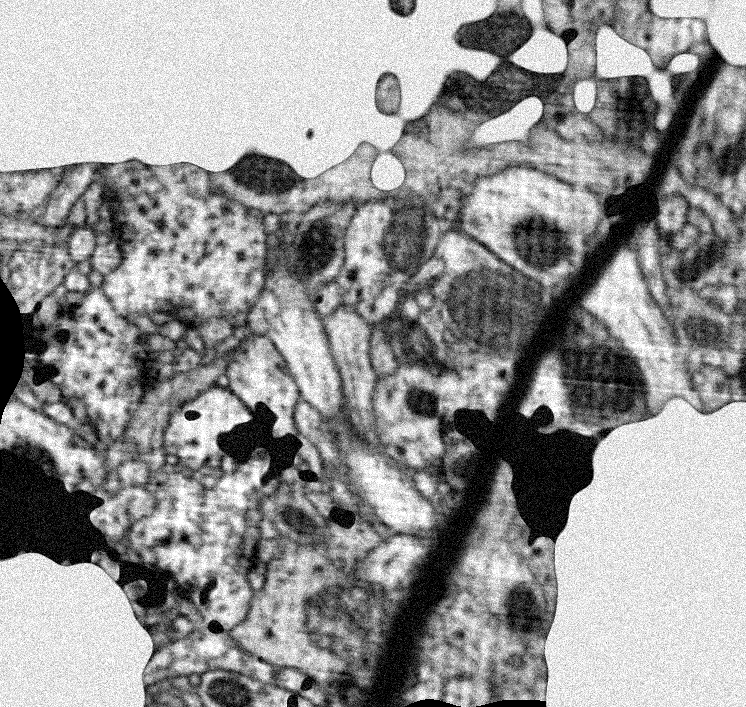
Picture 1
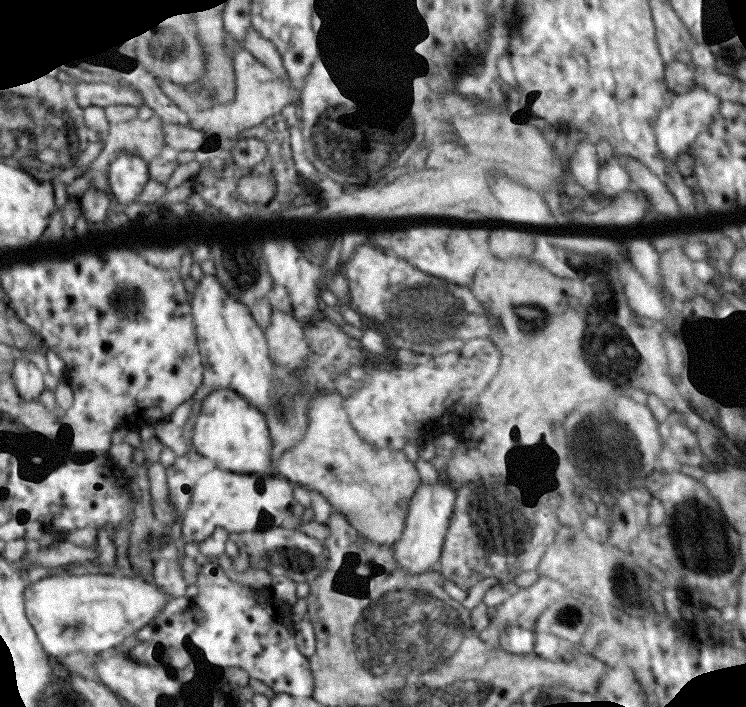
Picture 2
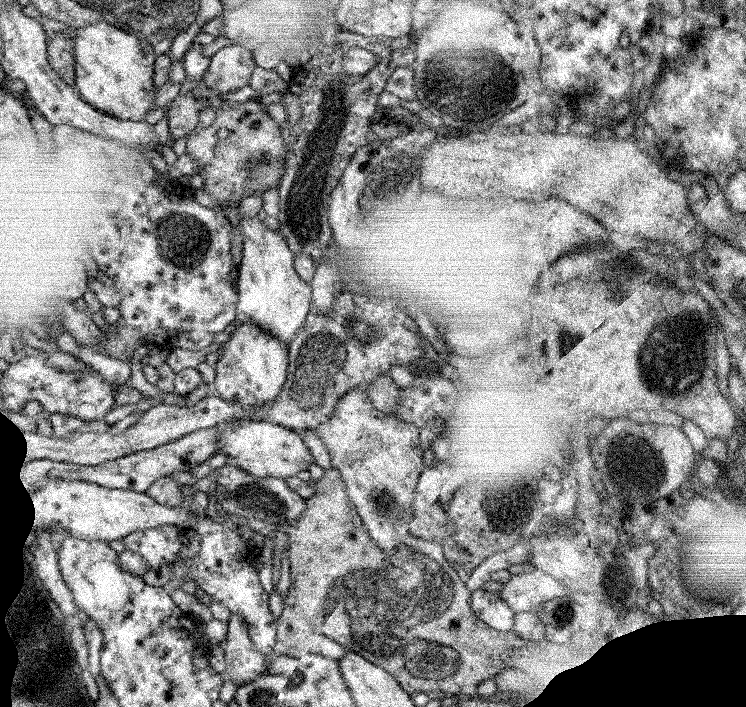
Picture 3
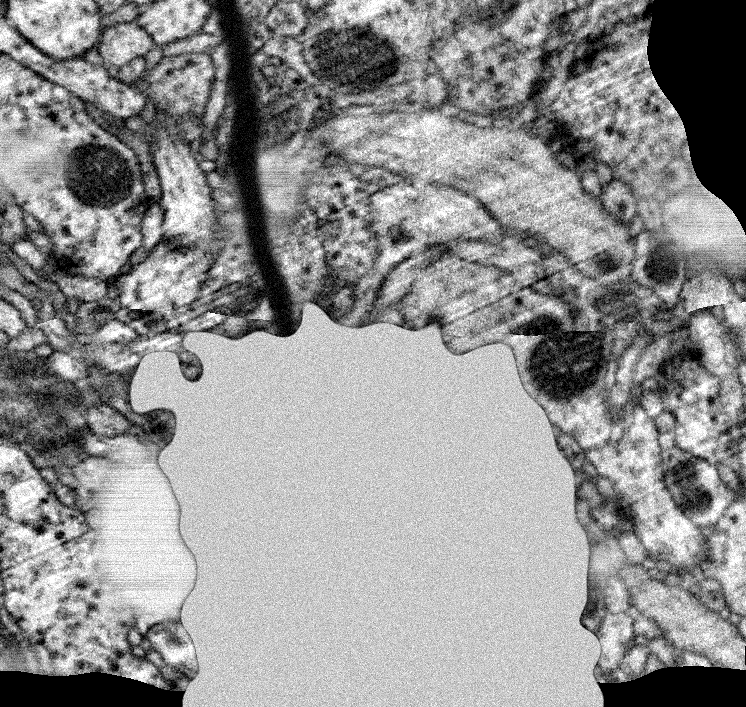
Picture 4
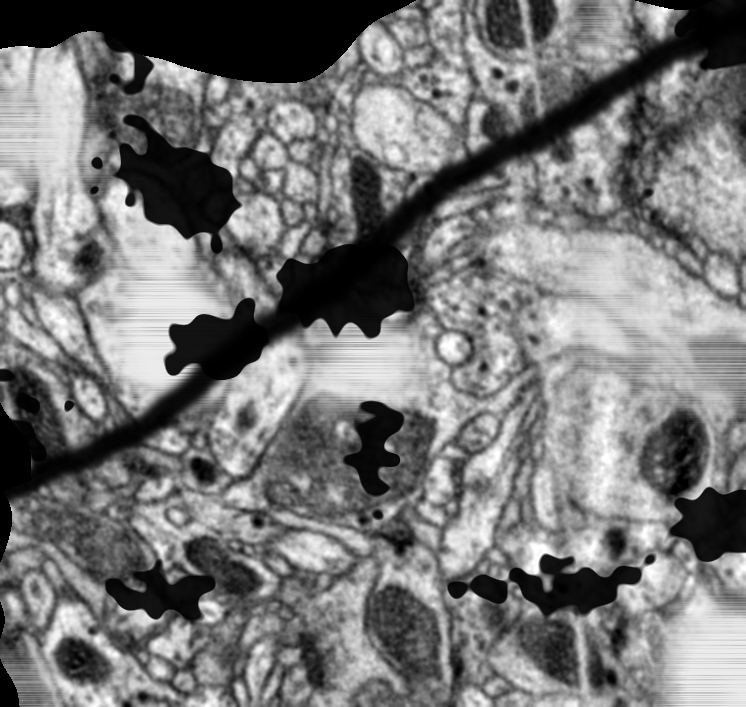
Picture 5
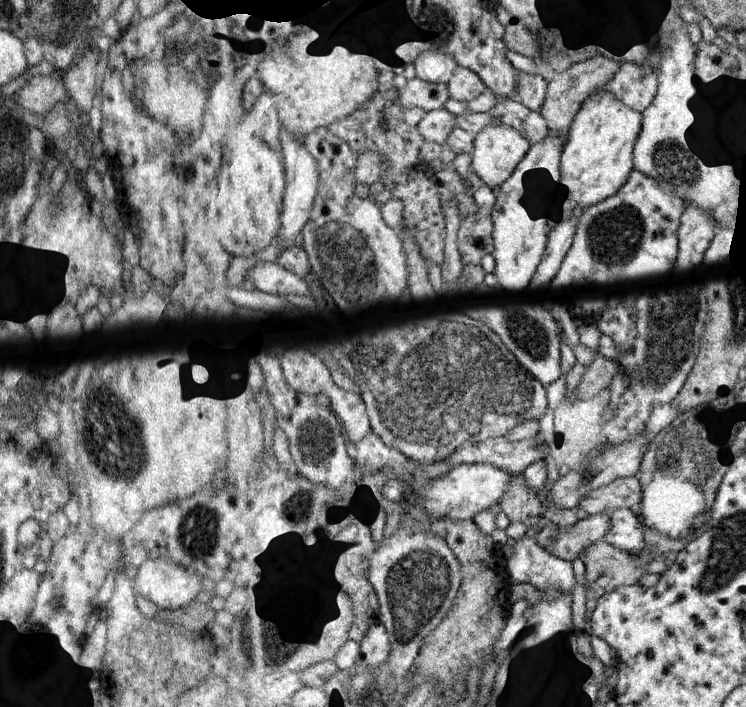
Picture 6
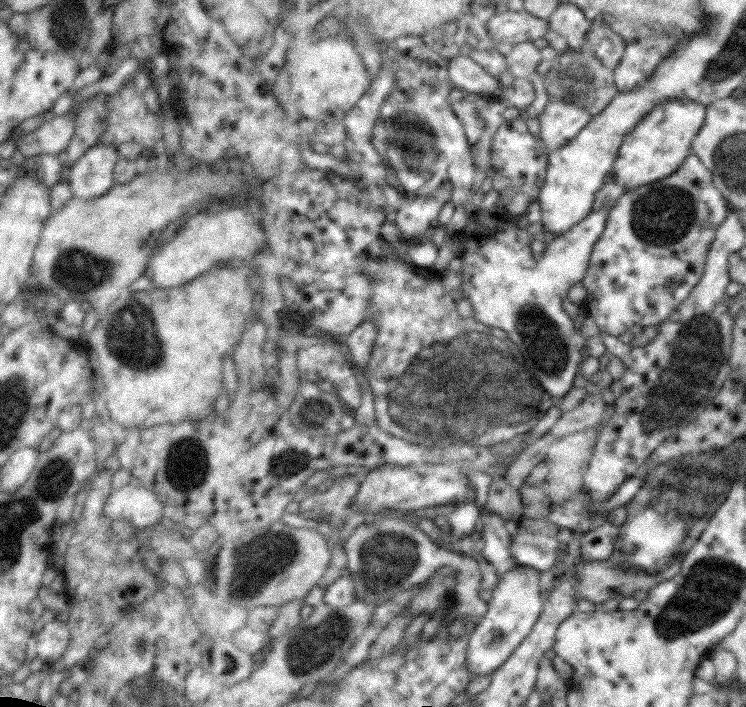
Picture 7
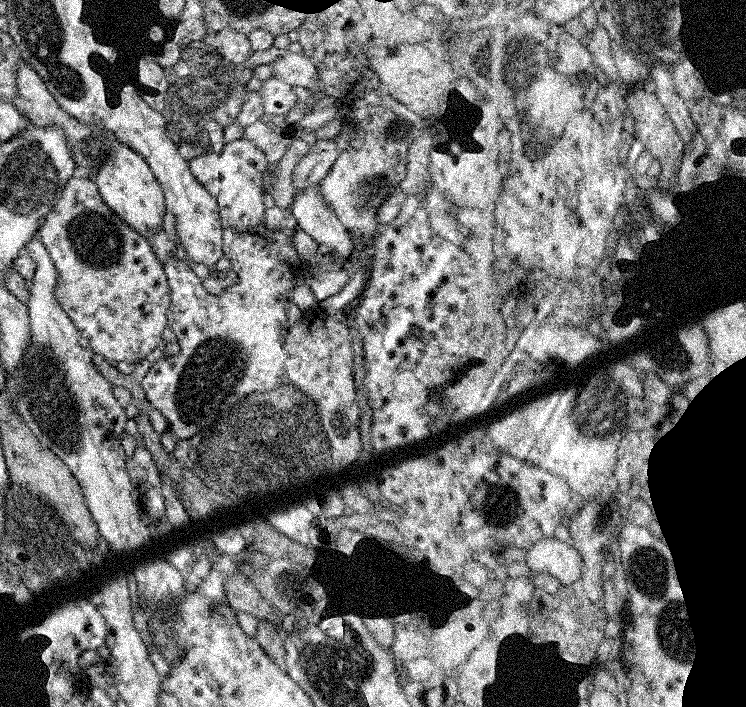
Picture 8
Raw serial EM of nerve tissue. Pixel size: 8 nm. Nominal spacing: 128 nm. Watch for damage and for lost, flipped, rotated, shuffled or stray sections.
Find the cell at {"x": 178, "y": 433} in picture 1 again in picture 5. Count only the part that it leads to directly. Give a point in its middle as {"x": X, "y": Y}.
{"x": 315, "y": 552}

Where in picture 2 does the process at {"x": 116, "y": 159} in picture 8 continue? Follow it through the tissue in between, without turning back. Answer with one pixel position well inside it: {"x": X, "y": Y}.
{"x": 11, "y": 209}

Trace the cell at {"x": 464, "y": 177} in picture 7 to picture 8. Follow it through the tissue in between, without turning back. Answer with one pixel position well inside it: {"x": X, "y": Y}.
{"x": 320, "y": 157}

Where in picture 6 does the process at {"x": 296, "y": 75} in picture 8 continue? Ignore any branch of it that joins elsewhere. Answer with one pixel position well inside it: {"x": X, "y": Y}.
{"x": 416, "y": 92}

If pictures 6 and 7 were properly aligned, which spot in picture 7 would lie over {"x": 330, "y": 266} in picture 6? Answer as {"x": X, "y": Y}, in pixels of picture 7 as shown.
{"x": 402, "y": 149}

